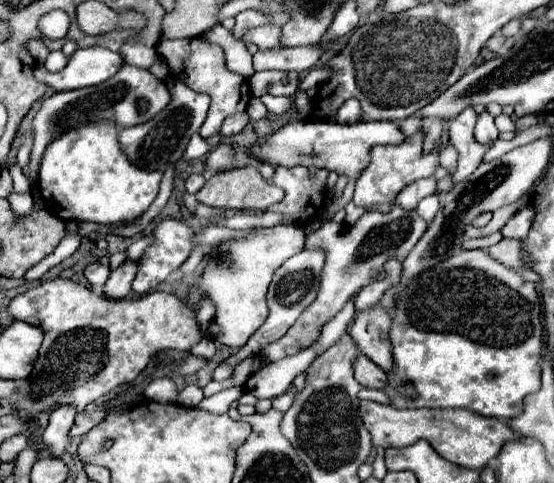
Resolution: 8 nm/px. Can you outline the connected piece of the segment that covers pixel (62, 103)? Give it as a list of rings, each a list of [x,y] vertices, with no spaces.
[[[123,65],[109,81],[101,85],[65,91],[65,93],[53,93],[43,101],[41,109],[33,119],[33,151],[27,167],[31,185],[37,185],[37,169],[41,165],[41,155],[49,147],[51,139],[55,139],[57,135],[63,135],[65,131],[91,121],[111,121],[119,127],[141,125],[153,119],[157,113],[161,113],[169,101],[171,97],[167,85],[161,79],[151,75],[147,69],[139,69],[131,65]]]

